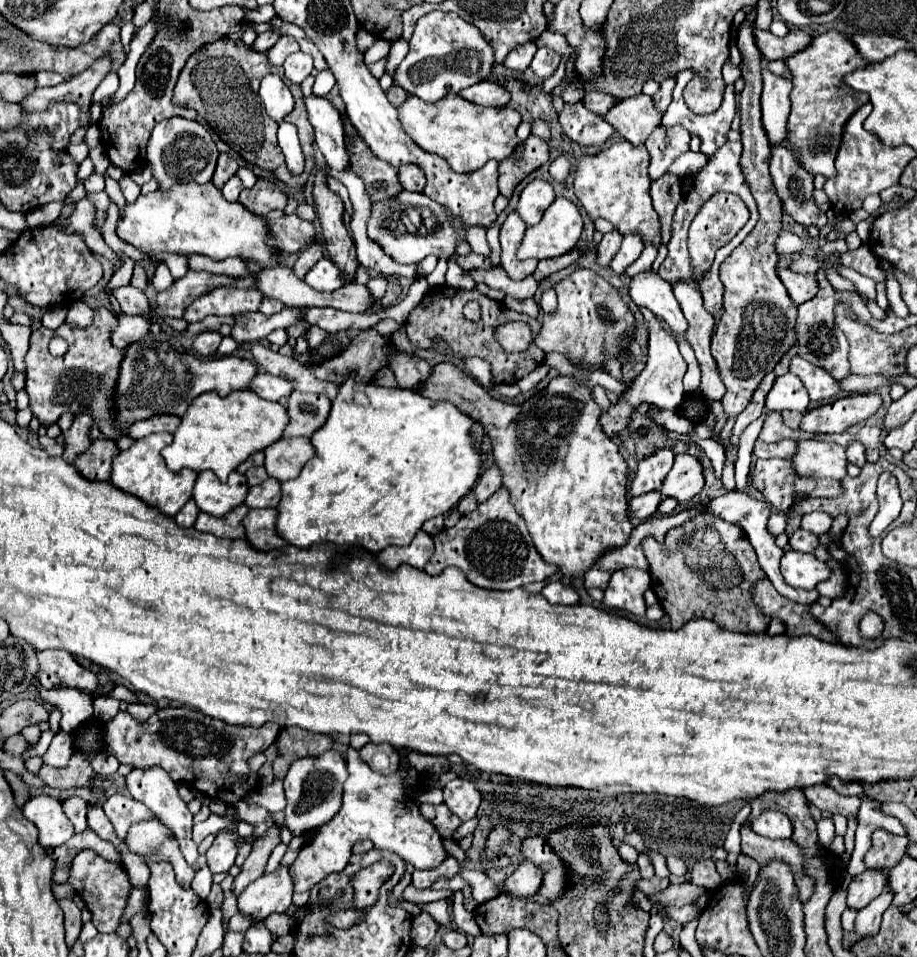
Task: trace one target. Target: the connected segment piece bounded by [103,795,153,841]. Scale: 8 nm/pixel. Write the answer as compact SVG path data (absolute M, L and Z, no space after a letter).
M111 795L105 803L103 809L109 817L109 821L115 825L115 831L121 841L125 841L127 827L139 819L151 819L151 811L143 807L143 803L131 799L129 795Z

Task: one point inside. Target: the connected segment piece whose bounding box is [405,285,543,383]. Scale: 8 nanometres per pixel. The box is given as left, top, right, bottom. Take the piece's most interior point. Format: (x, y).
(440, 315)

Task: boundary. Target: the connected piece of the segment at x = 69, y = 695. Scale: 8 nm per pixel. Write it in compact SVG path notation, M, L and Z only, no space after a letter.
M37 687L39 695L43 701L55 705L61 709L60 728L66 733L73 733L73 729L83 721L91 719L93 715L93 699L85 691L71 689L71 687L61 687L61 689L45 689Z

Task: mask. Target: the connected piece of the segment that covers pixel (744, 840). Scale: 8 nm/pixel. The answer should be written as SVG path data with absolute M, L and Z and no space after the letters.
M743 825L741 827L741 849L745 855L753 857L759 863L759 867L763 867L771 861L787 863L795 877L799 901L801 903L807 901L807 895L811 895L811 879L807 879L803 875L803 867L801 867L803 855L799 855L799 847L795 847L795 843L791 839L783 839L783 841L773 839L771 841L767 837L757 835L747 825Z

